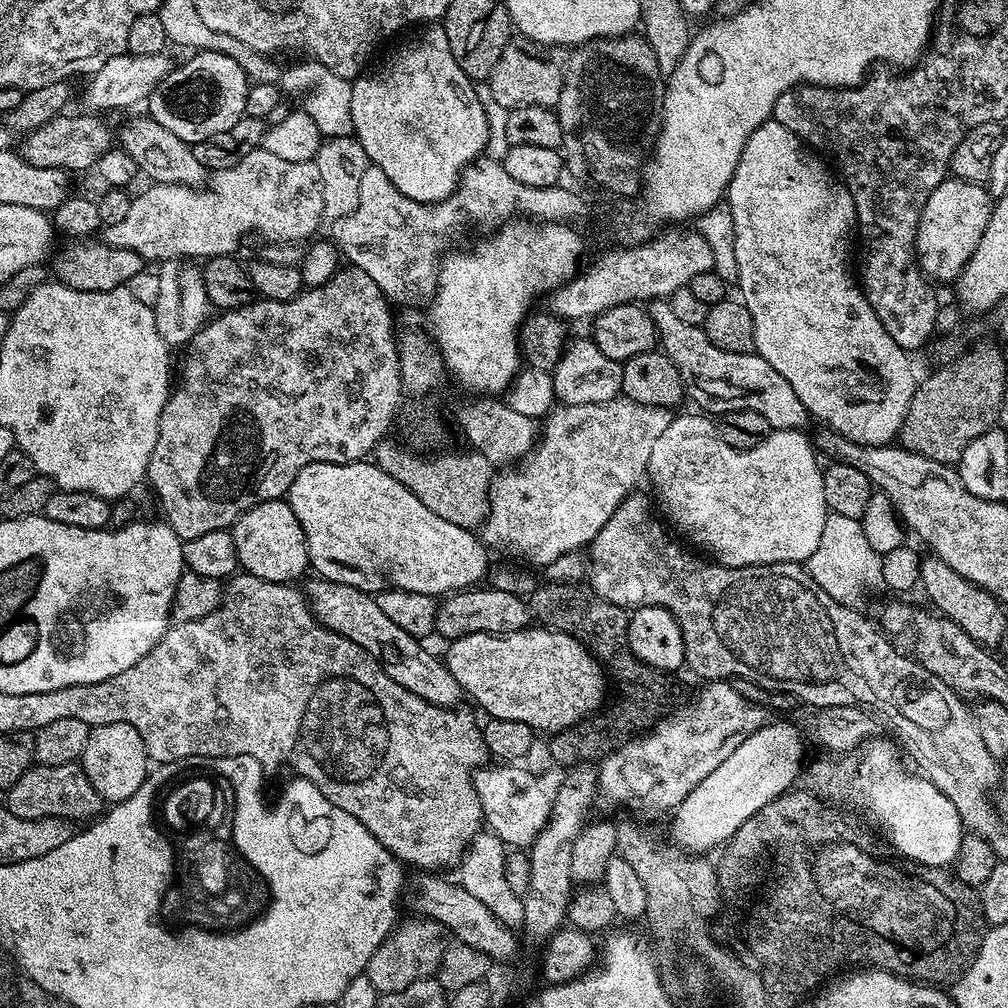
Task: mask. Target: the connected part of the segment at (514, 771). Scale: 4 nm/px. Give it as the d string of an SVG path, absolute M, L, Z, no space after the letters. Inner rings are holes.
M508 762L492 767L496 768L485 767L475 777L476 793L484 811L484 824L509 849L527 849L536 841L541 830L547 826L552 805L545 802L543 790L532 785L537 782L538 776L529 772L526 767L513 766ZM543 800L544 804L540 804Z

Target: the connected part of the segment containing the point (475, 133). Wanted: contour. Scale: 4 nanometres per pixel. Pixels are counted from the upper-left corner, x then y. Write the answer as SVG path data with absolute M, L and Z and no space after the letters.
M428 26L423 29L424 32L417 40L412 40L409 44L404 44L396 52L396 57L389 62L385 68L377 70L373 76L369 74L361 74L351 81L352 93L350 94L350 118L352 119L352 130L357 140L360 141L362 150L366 150L369 161L375 167L382 170L382 174L386 174L386 178L390 178L390 182L394 182L394 186L402 194L406 194L406 198L410 198L414 202L422 202L423 204L436 204L440 200L444 200L451 192L456 190L457 184L460 183L460 176L464 173L464 169L474 160L481 159L482 153L487 146L488 130L486 120L486 110L483 109L482 102L479 101L478 94L474 87L474 81L470 79L462 70L462 66L458 66L454 54L450 50L450 42L446 38L443 27Z

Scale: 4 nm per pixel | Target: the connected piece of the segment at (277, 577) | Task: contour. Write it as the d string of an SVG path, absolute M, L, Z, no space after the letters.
M287 499L267 500L246 510L230 531L234 538L237 565L247 575L275 584L292 584L304 571L309 571L306 534L298 518L294 518L294 510L290 510Z

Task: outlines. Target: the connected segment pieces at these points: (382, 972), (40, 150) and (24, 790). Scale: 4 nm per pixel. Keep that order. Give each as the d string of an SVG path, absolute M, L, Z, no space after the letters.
M427 918L412 919L416 920L408 920L405 924L404 921L397 923L392 933L382 942L382 946L378 946L374 954L370 954L366 975L379 994L406 990L410 982L435 977L444 951L450 946L449 941L444 941L444 936L446 937L444 925Z
M96 114L86 116L55 116L46 126L38 126L38 130L27 133L19 141L18 151L30 166L43 168L63 168L69 174L95 169L99 159L114 147L114 132L108 129L108 124Z
M79 763L62 766L46 766L36 764L12 788L7 789L6 807L18 818L62 818L73 822L91 821L105 811L106 801L100 797L98 790L90 786L90 778L86 778L83 767Z

